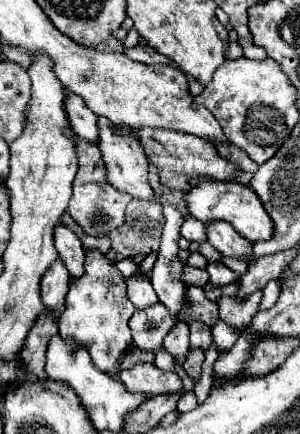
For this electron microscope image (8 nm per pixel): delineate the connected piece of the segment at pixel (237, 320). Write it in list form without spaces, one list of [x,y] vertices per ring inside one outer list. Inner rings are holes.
[[[261,290],[249,295],[246,301],[240,301],[236,297],[221,296],[218,301],[219,319],[239,330],[243,330],[250,324],[258,311],[261,300]]]

